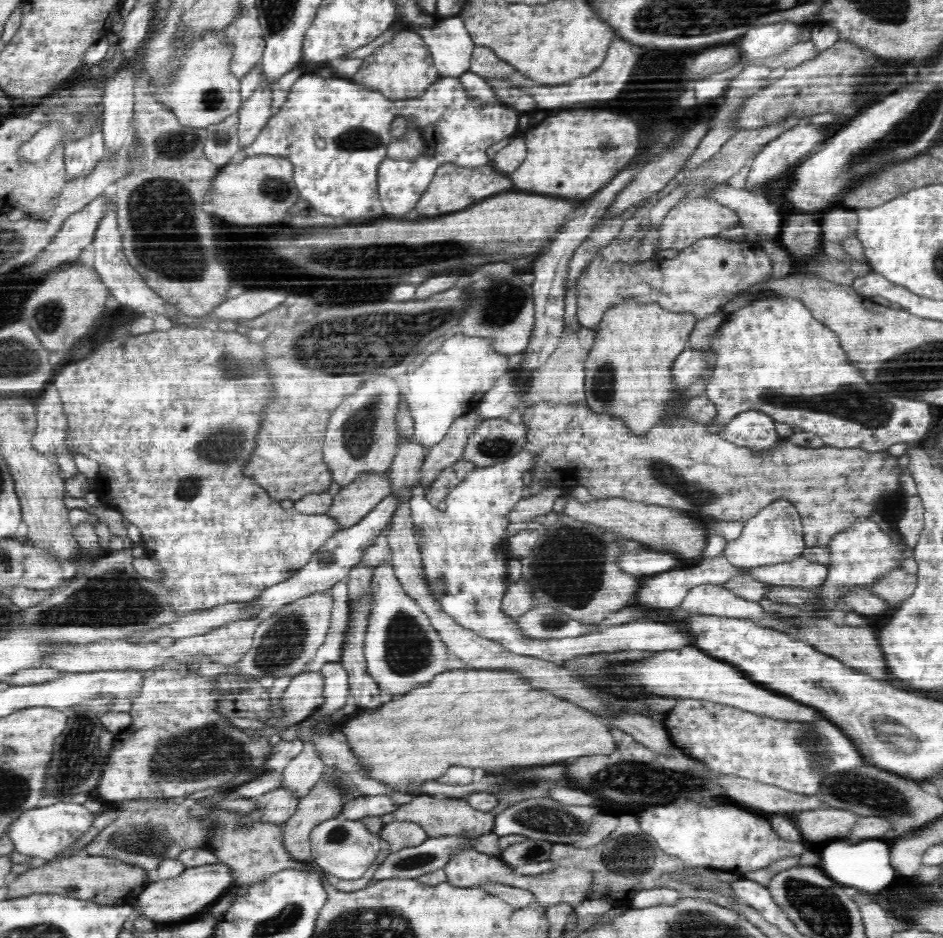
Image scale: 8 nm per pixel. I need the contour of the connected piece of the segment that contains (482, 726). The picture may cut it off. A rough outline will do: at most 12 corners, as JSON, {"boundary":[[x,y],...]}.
{"boundary":[[447,670],[341,732],[402,792],[616,748],[510,670]]}

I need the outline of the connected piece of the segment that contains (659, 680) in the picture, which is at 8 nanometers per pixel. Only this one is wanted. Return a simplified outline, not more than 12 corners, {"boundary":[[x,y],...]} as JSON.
{"boundary":[[692,645],[628,662],[662,696],[710,700],[776,720],[826,720]]}

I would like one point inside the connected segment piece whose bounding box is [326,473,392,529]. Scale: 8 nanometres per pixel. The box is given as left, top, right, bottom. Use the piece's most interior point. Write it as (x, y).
(354, 502)

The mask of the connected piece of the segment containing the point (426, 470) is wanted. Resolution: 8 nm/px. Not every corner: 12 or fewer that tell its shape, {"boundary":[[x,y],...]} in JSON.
{"boundary":[[478,411],[454,419],[430,447],[421,468],[426,490],[443,468],[463,458],[468,436],[482,421]]}

